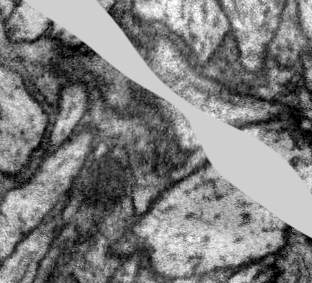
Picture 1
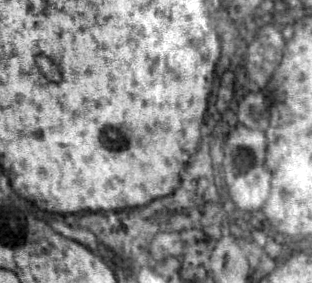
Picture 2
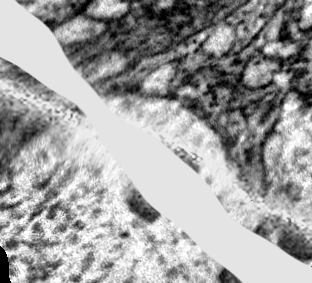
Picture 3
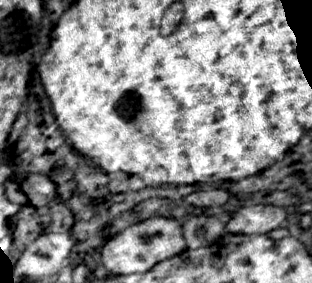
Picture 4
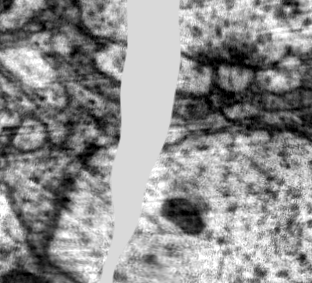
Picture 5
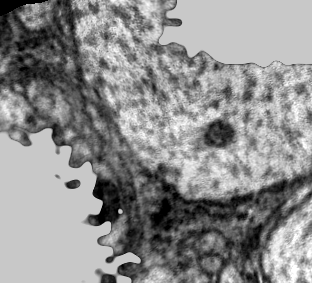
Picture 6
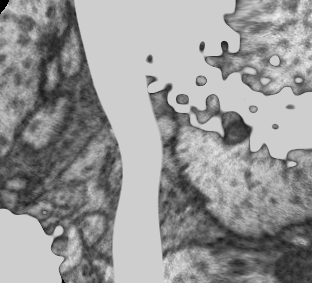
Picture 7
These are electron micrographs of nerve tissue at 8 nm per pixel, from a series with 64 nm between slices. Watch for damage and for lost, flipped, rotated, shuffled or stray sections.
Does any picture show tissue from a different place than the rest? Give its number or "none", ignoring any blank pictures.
1

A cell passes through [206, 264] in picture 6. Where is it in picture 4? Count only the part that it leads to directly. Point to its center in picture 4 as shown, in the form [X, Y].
[13, 193]

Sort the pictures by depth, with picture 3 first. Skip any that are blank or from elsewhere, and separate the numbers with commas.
3, 7, 5, 4, 2, 6

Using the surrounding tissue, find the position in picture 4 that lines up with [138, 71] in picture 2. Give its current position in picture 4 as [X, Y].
[204, 105]

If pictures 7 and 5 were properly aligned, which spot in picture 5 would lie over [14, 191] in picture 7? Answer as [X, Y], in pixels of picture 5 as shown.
[51, 42]

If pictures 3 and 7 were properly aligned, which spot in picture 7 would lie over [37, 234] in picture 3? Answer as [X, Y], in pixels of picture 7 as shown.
[277, 24]

